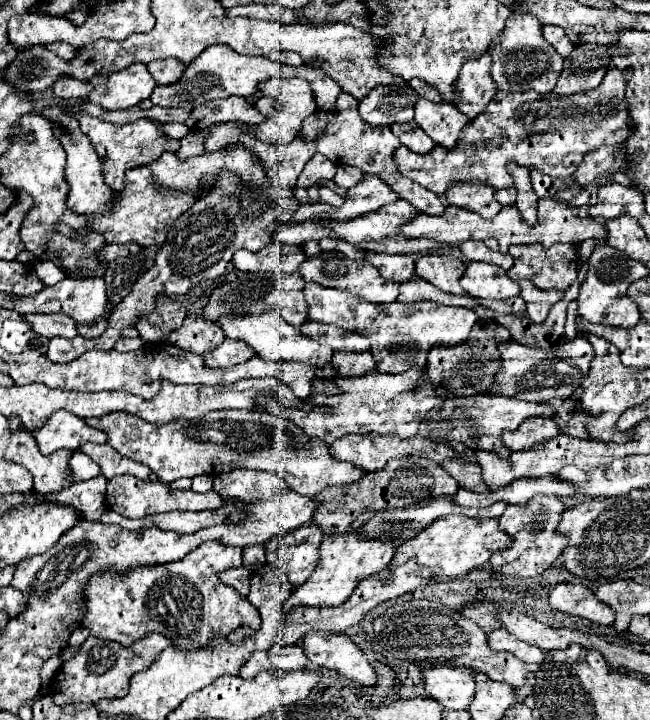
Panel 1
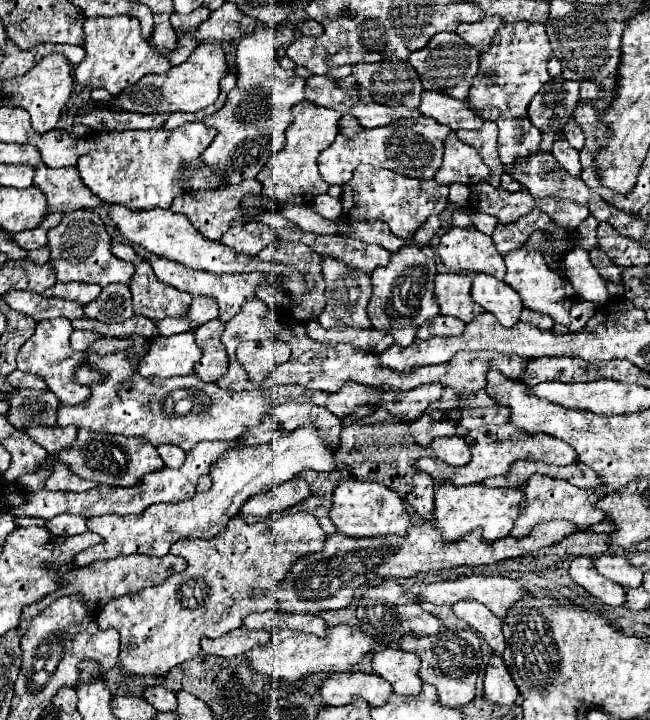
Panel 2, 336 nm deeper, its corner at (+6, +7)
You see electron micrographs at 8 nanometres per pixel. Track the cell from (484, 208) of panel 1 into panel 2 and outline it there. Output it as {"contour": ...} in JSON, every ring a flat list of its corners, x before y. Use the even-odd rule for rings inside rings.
{"contour":[[455,132,450,134,450,140,446,140,444,148,444,162,440,170,436,172,434,180,438,184,450,186,454,182,458,184,472,184,486,180,490,176,490,168,486,168,482,156,476,152,476,148,470,148,464,144]]}

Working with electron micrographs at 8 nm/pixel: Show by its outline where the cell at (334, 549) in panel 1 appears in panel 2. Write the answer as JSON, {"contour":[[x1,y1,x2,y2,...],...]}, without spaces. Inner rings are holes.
{"contour":[[346,480,334,490,334,504,330,508,330,520,336,530,348,538,386,538,390,534,406,536,406,528,410,526,410,516,404,508,402,498,390,488,378,482,360,482]]}

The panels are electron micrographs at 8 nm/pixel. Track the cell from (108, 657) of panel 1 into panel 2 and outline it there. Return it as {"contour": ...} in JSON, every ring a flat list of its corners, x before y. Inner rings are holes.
{"contour":[[298,512,298,514,290,514,290,516,282,516,278,520,264,520,264,522,258,522,258,524,246,524,240,516,234,516,226,528,226,532,222,532,222,536,216,536,214,540,178,540,172,548,170,548,170,554,178,554,182,556,186,562,188,562,188,568,186,572,180,572,180,574,174,574,170,576,170,580,166,580,162,586,154,586,154,588,146,588,146,592,138,592,138,596,122,596,118,600,112,600,110,604,106,604,106,608,102,608,102,612,96,616,96,622,98,622,98,628,100,630,108,630,108,628,114,628,120,632,120,676,164,676,168,674,174,666,190,660,192,656,196,656,200,652,200,640,202,638,220,638,222,634,242,626,242,620,252,614,252,612,266,612,266,610,272,610,274,608,274,600,266,600,266,598,258,598,254,600,254,596,250,596,252,590,260,588,260,590,266,590,266,588,274,588,274,584,280,584,282,582,282,576,286,576,286,572,290,570,290,564,294,564,294,560,298,560,298,556,306,556,310,552,318,552,324,548,324,530,320,528,318,524,318,518,314,518,312,514,308,512]]}

